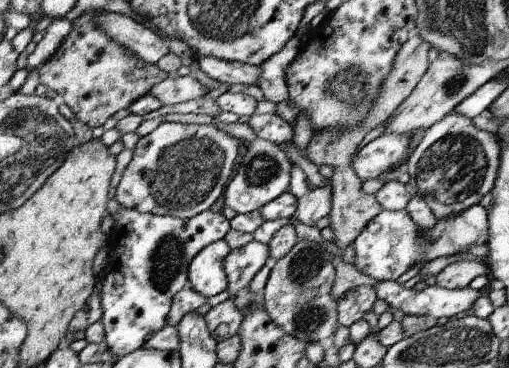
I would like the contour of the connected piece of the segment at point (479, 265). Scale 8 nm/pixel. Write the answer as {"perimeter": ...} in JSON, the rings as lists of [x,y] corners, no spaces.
{"perimeter":[[[485,259],[460,260],[447,265],[436,276],[435,285],[449,290],[465,288],[478,275],[489,275]]]}

